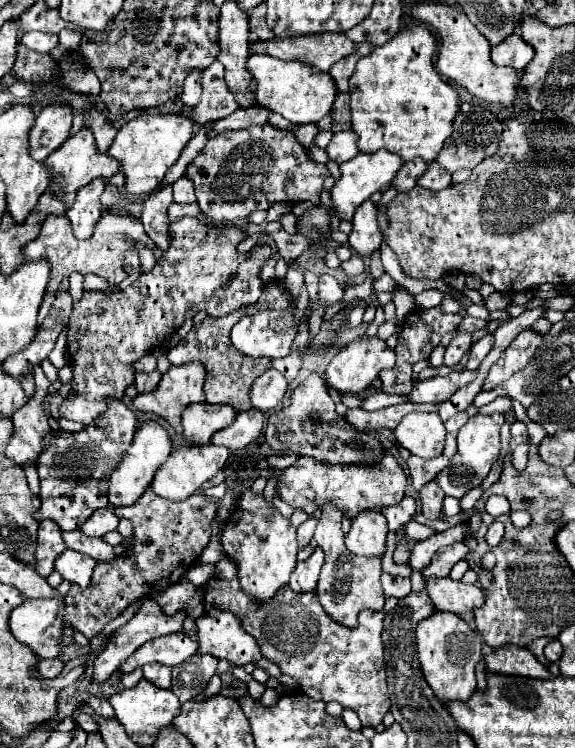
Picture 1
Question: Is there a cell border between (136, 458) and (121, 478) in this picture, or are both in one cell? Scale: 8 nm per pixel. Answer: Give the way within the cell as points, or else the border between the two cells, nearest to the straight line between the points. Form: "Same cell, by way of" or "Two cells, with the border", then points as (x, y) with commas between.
Same cell, by way of (132, 469)

